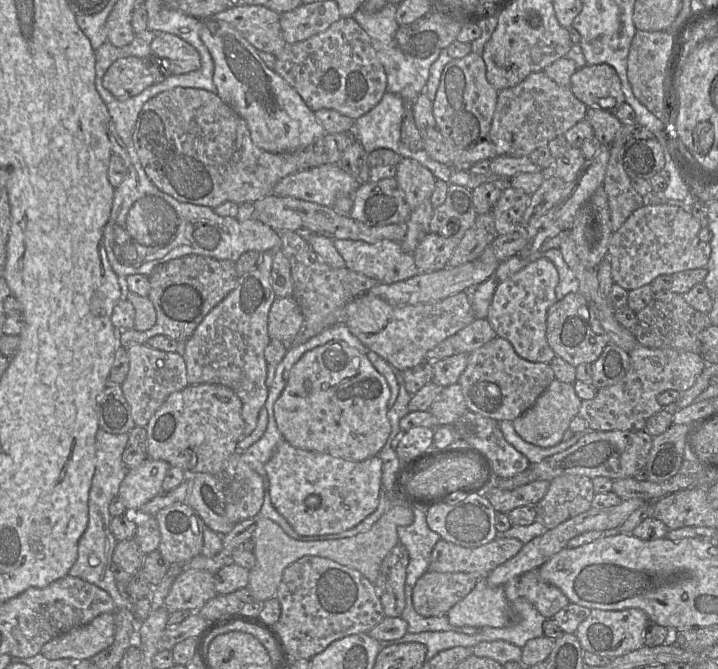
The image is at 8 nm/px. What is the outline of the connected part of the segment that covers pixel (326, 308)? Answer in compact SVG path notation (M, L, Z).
M279 232L282 252L288 258L293 282L293 297L302 311L303 324L292 341L291 348L306 343L312 337L335 324L345 324L345 307L356 297L368 292L380 282L347 267L333 268L311 248L307 236L296 232Z

